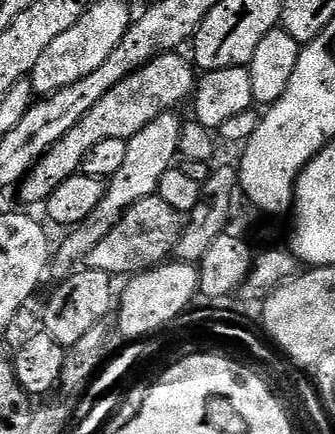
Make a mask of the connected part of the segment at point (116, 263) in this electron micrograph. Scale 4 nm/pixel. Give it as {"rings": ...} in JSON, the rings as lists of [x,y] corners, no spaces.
{"rings":[[[158,196],[141,200],[121,216],[121,220],[93,248],[93,252],[87,255],[85,266],[88,270],[104,270],[106,274],[118,276],[127,274],[134,276],[142,274],[145,270],[151,270],[154,266],[166,263],[174,255],[175,246],[179,243],[179,238],[183,234],[185,225],[184,215],[177,213],[165,200]]]}

